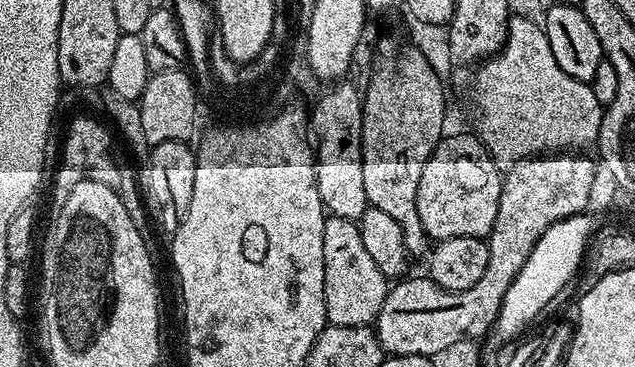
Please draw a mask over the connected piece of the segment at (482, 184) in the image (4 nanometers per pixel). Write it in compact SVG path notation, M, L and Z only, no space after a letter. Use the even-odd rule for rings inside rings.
M470 134L443 137L428 164L424 164L420 188L416 188L416 212L420 212L420 224L424 224L427 239L452 236L485 239L492 232L492 224L496 224L504 174L482 139Z

